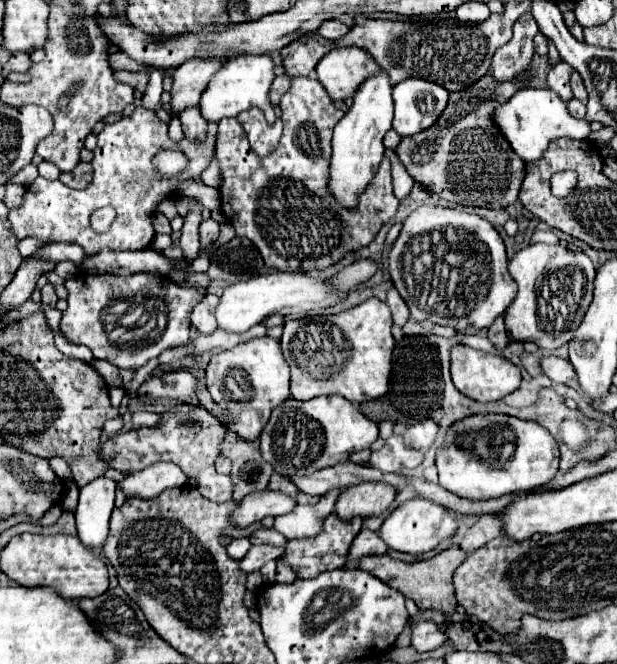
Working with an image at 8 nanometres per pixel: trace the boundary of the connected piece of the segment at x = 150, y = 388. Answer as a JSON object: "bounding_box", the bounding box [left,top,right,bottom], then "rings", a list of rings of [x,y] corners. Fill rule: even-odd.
{"bounding_box":[140,370,198,402],"rings":[[[188,370],[166,372],[162,378],[150,376],[140,388],[140,394],[148,394],[154,398],[176,398],[180,402],[196,396],[198,378]]]}

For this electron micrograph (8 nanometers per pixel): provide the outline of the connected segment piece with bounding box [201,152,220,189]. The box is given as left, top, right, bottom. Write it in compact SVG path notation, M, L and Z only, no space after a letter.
M214 152L210 166L201 174L201 179L207 186L218 189L220 187L220 171L218 163L216 163L216 155Z

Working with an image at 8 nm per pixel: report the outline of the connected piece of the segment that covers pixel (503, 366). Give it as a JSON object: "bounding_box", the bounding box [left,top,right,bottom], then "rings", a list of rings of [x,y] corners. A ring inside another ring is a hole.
{"bounding_box":[452,344,522,402],"rings":[[[456,344],[452,348],[452,380],[454,380],[454,386],[464,396],[470,396],[472,400],[478,400],[478,402],[494,402],[512,394],[520,386],[522,376],[520,376],[520,368],[506,358],[484,354],[466,344]]]}

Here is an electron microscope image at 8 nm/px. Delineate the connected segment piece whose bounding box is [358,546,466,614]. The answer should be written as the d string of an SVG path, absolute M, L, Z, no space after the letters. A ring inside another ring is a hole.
M450 546L444 552L436 554L430 560L422 560L422 562L400 562L390 558L388 554L382 556L364 556L358 562L358 568L380 578L382 582L386 582L390 588L396 588L398 592L402 592L406 598L414 600L418 604L420 610L438 610L444 614L454 614L456 612L456 598L454 598L454 586L452 586L452 574L458 568L458 564L462 564L462 560L466 558L466 554L458 548L458 546Z

